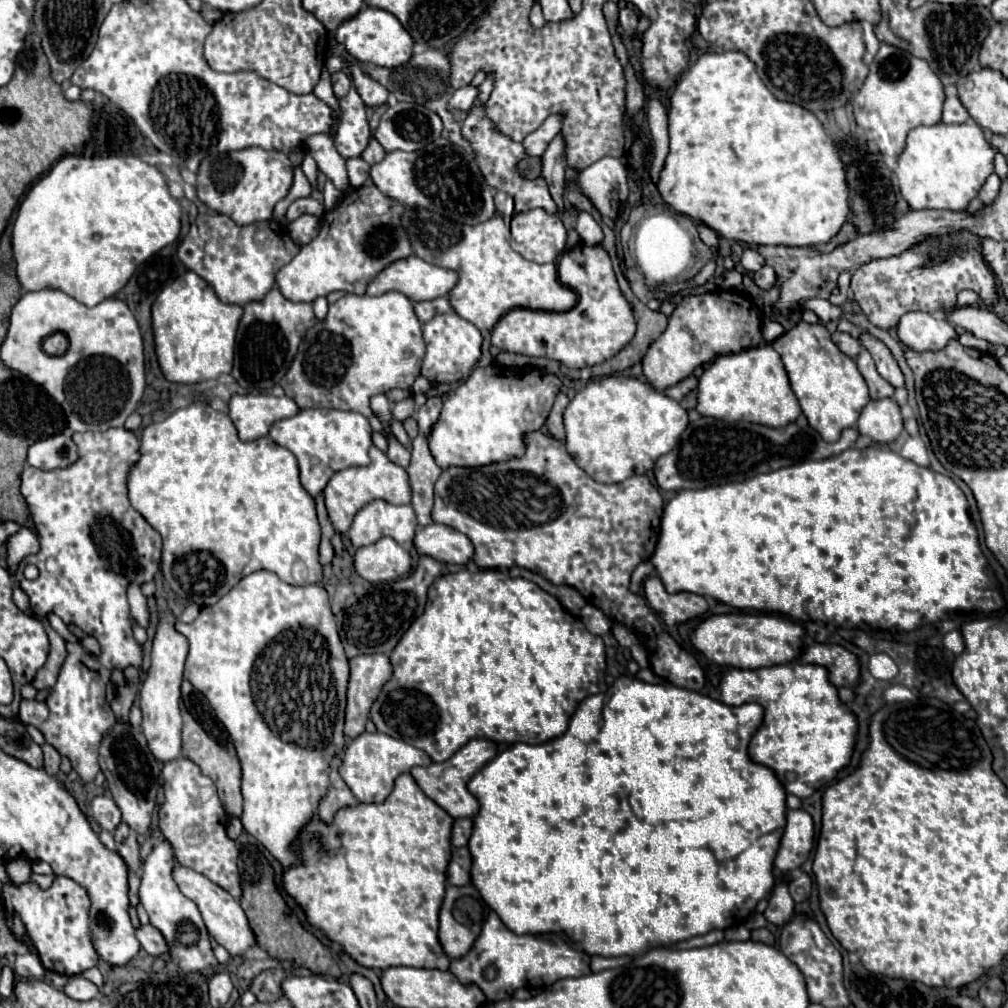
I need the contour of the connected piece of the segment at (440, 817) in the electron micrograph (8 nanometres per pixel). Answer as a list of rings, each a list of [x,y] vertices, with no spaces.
[[[401,774],[395,780],[393,792],[387,796],[385,802],[381,804],[357,804],[357,806],[345,806],[341,810],[337,810],[335,818],[331,824],[323,822],[319,816],[313,816],[299,832],[299,836],[293,840],[293,850],[297,852],[299,862],[291,864],[285,872],[283,872],[283,888],[287,890],[287,894],[303,908],[307,922],[319,930],[325,938],[329,938],[331,942],[337,942],[357,964],[365,966],[365,968],[373,968],[373,970],[385,970],[391,966],[413,966],[413,968],[435,968],[435,970],[449,970],[449,958],[445,956],[439,940],[437,940],[437,926],[439,926],[439,908],[441,908],[441,900],[445,894],[445,868],[447,862],[451,858],[451,824],[453,818],[439,808],[433,800],[429,800],[419,786],[415,784],[411,774]]]

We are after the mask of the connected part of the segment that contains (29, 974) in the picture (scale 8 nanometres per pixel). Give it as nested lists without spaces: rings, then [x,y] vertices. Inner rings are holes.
[[[23,954],[15,958],[15,974],[21,978],[41,978],[45,968],[37,954]]]

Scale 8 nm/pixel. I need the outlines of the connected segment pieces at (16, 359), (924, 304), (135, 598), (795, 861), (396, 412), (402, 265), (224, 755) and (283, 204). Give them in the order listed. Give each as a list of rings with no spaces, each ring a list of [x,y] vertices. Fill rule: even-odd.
[[[61,290],[25,292],[11,310],[9,332],[1,344],[1,360],[5,366],[25,374],[29,380],[43,386],[49,392],[49,396],[65,410],[69,428],[73,432],[87,432],[87,430],[105,432],[113,426],[123,426],[127,416],[139,404],[145,390],[141,332],[127,304],[117,298],[109,298],[93,308],[87,308]],[[55,332],[63,332],[69,338],[69,348],[63,356],[49,356],[41,348],[43,340]]]
[[[959,232],[959,234],[949,234],[941,238],[925,238],[917,246],[909,248],[907,252],[899,256],[891,256],[885,260],[871,260],[863,264],[859,272],[851,276],[851,290],[855,300],[859,302],[861,312],[867,316],[867,320],[883,330],[893,330],[899,322],[899,318],[907,312],[913,310],[923,310],[923,312],[939,312],[939,310],[949,310],[957,304],[955,296],[959,290],[975,290],[987,304],[993,304],[997,300],[997,286],[995,286],[995,276],[985,264],[981,256],[981,240],[971,234],[971,232]]]
[[[131,584],[129,590],[127,590],[127,598],[129,598],[130,617],[135,624],[143,626],[143,628],[149,625],[150,614],[147,606],[147,598],[143,596],[141,588]]]
[[[787,810],[787,824],[781,836],[779,852],[775,856],[775,868],[789,872],[799,868],[813,848],[813,820],[805,810]]]
[[[403,400],[403,402],[395,402],[393,406],[393,418],[403,422],[405,418],[409,418],[413,414],[413,400]]]
[[[409,256],[409,258],[405,258],[405,260],[397,260],[397,262],[393,262],[393,264],[389,264],[389,268],[381,270],[381,272],[375,276],[375,280],[369,282],[367,294],[369,294],[369,296],[379,296],[379,294],[397,290],[397,292],[405,294],[409,300],[421,302],[421,300],[433,300],[433,298],[445,296],[455,284],[457,284],[457,274],[455,274],[453,270],[447,270],[447,268],[429,264],[429,262],[421,260],[419,256]]]
[[[187,680],[181,686],[181,716],[183,716],[183,756],[193,760],[205,776],[209,776],[223,802],[223,808],[229,818],[239,818],[243,814],[243,796],[241,796],[241,764],[235,754],[233,742],[225,726],[217,720],[213,708],[201,692],[197,692]]]
[[[295,168],[295,178],[293,178],[293,186],[291,186],[291,190],[289,190],[289,194],[275,206],[275,212],[273,212],[273,216],[279,220],[279,222],[283,222],[283,218],[285,218],[285,210],[289,207],[289,205],[295,200],[303,197],[307,197],[311,194],[311,184],[309,184],[309,180],[305,178],[305,174],[301,172],[301,168]]]

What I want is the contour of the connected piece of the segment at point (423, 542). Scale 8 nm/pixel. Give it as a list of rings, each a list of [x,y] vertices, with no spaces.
[[[445,524],[423,526],[413,538],[419,556],[433,556],[447,564],[467,564],[473,556],[471,540]]]

